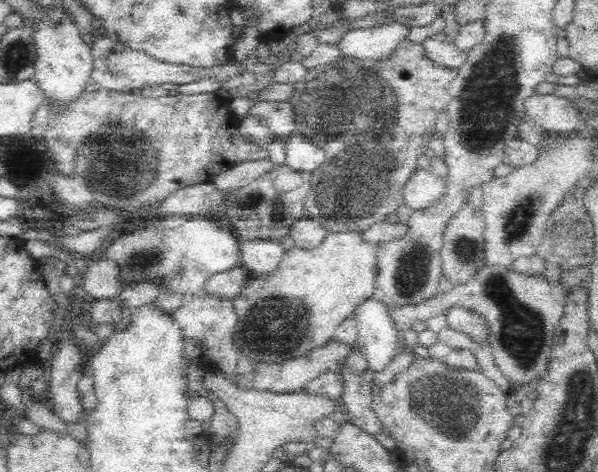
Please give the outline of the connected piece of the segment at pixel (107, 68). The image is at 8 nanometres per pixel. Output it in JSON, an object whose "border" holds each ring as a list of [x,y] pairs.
{"border":[[[99,34],[93,36],[90,48],[94,65],[89,84],[97,84],[107,90],[120,92],[136,92],[144,87],[161,84],[179,86],[189,84],[189,82],[197,82],[201,78],[209,78],[209,75],[215,75],[222,82],[227,82],[240,69],[239,62],[229,66],[211,66],[208,69],[193,69],[190,66],[166,64],[150,58],[146,53],[129,49],[118,41],[107,36],[99,36]]]}

